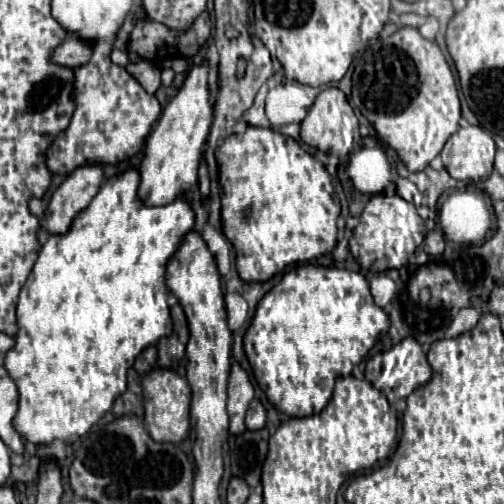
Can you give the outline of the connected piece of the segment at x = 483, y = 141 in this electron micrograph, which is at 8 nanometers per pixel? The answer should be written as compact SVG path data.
M466 126L454 132L440 152L444 168L456 180L482 182L492 172L494 140L480 126Z

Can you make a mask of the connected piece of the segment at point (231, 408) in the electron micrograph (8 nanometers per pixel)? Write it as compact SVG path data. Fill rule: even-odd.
M232 364L230 384L228 384L228 416L230 416L230 434L242 434L246 430L244 416L248 404L254 398L254 388L250 384L248 374L240 368L240 364Z

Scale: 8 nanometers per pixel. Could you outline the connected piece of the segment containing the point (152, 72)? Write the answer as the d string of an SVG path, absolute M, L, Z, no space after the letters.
M142 60L138 64L128 64L128 70L144 86L148 94L154 94L160 88L160 68L152 62Z

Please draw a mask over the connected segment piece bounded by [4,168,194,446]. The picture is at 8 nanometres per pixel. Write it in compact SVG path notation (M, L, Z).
M136 168L126 170L122 176L110 178L100 188L100 192L94 196L90 206L74 218L74 222L66 234L50 236L44 242L44 246L38 254L38 260L34 264L34 270L32 270L26 286L22 288L22 294L18 300L18 312L16 312L18 314L16 344L12 350L8 350L4 366L10 374L10 378L16 382L18 392L20 392L20 408L14 416L14 428L22 438L26 438L28 442L32 442L36 446L52 444L54 440L72 444L80 436L84 436L112 408L114 400L126 392L126 372L134 364L134 358L144 348L156 344L162 336L168 336L172 332L172 320L170 320L170 312L168 312L168 304L166 304L168 288L164 284L164 272L166 272L166 262L176 252L176 246L180 246L182 236L194 228L194 212L192 212L190 204L186 202L186 198L176 198L172 204L162 206L162 208L144 208L144 204L138 200L138 184L140 184L140 174Z

